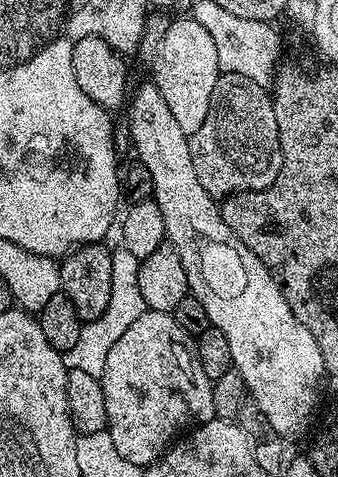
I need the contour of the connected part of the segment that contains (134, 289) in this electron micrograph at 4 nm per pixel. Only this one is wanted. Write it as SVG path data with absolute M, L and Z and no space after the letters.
M120 246L113 251L112 261L114 262L114 282L110 286L110 306L106 306L106 310L98 318L87 321L81 327L76 345L70 346L70 350L62 354L68 369L83 370L85 374L94 374L99 377L103 376L106 370L106 354L110 354L110 346L114 346L114 342L118 342L118 338L126 334L130 322L142 318L142 314L146 311L142 290L138 290L138 270L141 259Z

